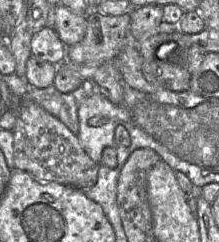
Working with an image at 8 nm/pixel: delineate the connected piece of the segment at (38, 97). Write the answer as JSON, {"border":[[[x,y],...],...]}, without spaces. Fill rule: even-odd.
{"border":[[[53,85],[46,88],[30,87],[21,101],[37,103],[65,124],[74,135],[78,134],[78,94],[60,92]]]}

